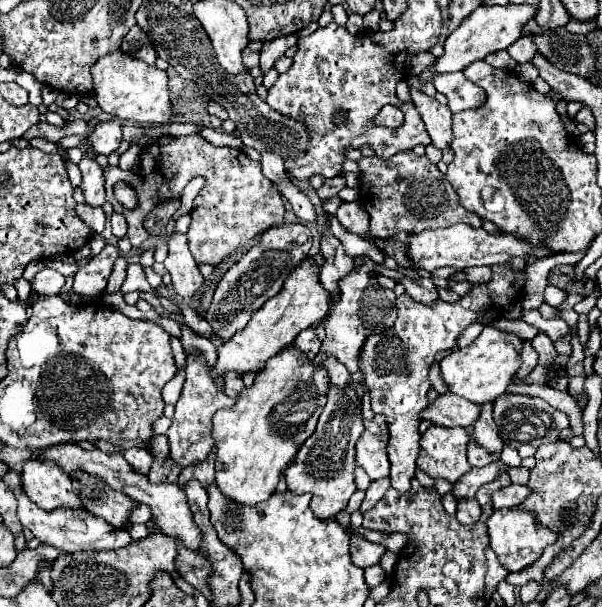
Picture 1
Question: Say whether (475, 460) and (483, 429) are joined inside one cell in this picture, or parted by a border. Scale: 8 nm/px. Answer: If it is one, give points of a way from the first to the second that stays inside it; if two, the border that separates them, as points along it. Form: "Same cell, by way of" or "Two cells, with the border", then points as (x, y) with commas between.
Two cells, with the border (473, 439), (475, 440), (475, 444), (481, 445), (482, 449), (485, 449), (490, 455), (493, 455), (494, 457), (498, 457), (498, 455), (501, 455)

